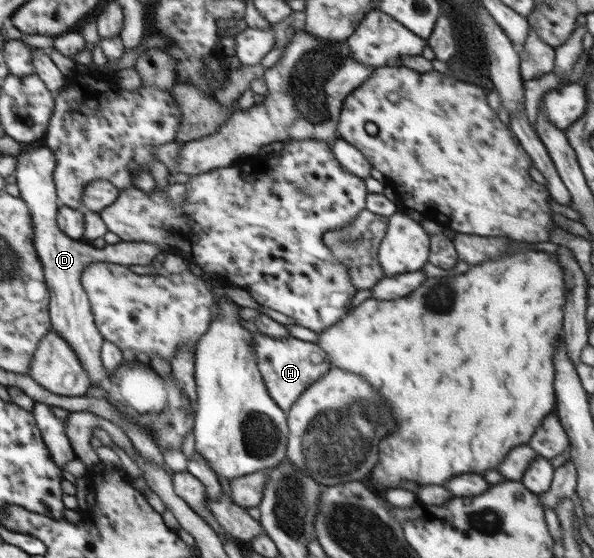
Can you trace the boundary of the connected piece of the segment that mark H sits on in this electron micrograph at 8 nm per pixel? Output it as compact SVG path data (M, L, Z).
M257 332L257 334L252 334L252 345L257 353L257 367L259 367L267 392L285 412L293 406L304 390L307 390L331 368L329 357L319 343L305 342L293 336L271 338Z

